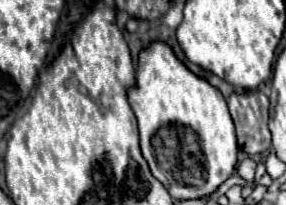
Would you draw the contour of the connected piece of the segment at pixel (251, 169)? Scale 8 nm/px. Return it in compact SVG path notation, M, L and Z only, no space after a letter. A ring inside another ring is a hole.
M246 157L244 161L240 161L238 163L238 167L236 167L236 173L244 179L244 181L248 181L248 183L254 183L256 163L254 163L254 159L250 159L250 157Z

